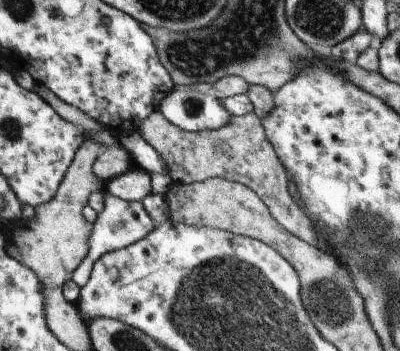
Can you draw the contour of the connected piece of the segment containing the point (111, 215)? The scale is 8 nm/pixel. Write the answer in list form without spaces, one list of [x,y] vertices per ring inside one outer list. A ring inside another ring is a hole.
[[[103,192],[103,195],[102,211],[96,214],[97,217],[93,221],[87,239],[88,249],[85,258],[77,265],[70,276],[72,283],[77,285],[77,288],[81,288],[87,282],[92,266],[99,257],[102,257],[106,252],[119,250],[136,243],[139,239],[145,238],[147,233],[155,227],[139,202],[127,202],[105,192]]]

